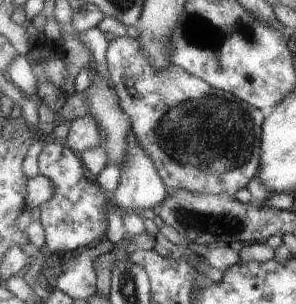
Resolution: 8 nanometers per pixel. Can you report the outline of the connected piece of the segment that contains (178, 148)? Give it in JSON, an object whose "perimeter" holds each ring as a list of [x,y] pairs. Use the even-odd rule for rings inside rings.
{"perimeter":[[[121,36],[109,43],[106,52],[107,62],[109,63],[109,70],[111,71],[111,78],[116,87],[117,94],[121,99],[121,106],[126,113],[131,117],[132,131],[139,137],[143,148],[151,153],[157,165],[159,175],[162,176],[164,183],[170,190],[170,194],[175,194],[176,190],[187,189],[191,192],[200,192],[203,194],[230,194],[236,195],[240,189],[248,187],[252,179],[259,175],[261,168],[261,156],[263,155],[263,123],[266,119],[267,112],[250,105],[248,102],[238,99],[233,93],[217,90],[203,79],[193,76],[188,73],[183,67],[176,65],[169,66],[167,70],[158,70],[151,61],[144,55],[139,41],[136,38]]]}

